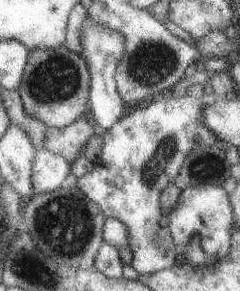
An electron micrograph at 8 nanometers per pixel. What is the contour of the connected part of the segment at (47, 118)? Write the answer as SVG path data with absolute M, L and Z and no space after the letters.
M62 44L56 48L30 50L22 78L16 89L23 111L30 117L44 123L45 127L62 128L79 119L88 110L87 92L89 87L89 70L80 54L75 54Z

